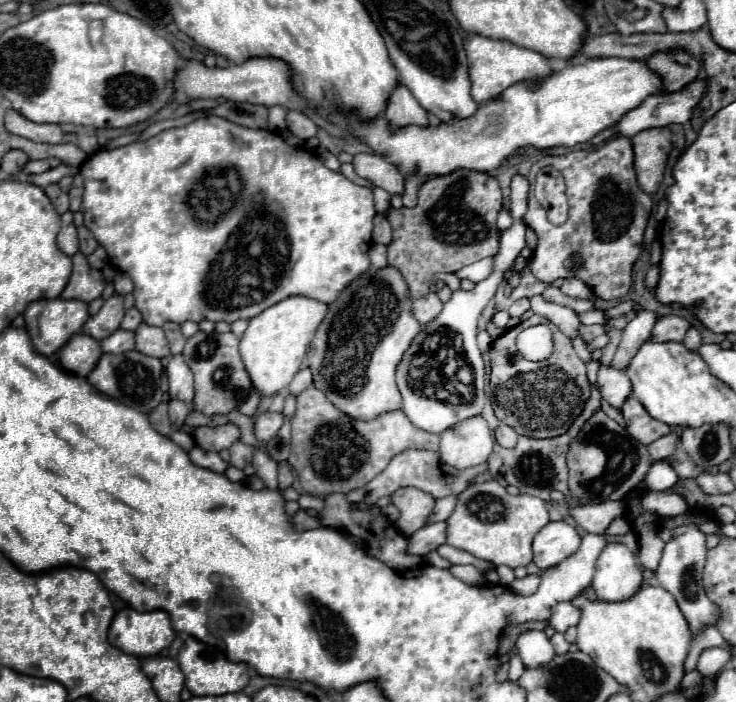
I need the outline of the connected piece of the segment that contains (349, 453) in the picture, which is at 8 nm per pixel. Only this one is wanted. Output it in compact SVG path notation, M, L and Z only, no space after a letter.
M310 386L296 398L296 414L292 416L292 452L288 464L300 476L298 480L306 492L328 496L332 492L352 492L366 486L366 482L378 476L390 460L404 450L416 448L438 452L438 444L438 434L418 430L402 410L362 422L342 414L320 390Z

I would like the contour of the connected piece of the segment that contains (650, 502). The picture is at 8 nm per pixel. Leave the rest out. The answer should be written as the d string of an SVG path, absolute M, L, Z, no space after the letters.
M648 490L642 496L642 508L650 514L656 514L660 518L672 518L678 514L684 514L688 510L688 504L682 496L666 494L666 492L652 492Z

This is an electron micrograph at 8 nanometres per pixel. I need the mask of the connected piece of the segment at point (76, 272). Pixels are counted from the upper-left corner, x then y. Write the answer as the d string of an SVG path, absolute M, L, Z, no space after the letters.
M82 252L74 254L72 264L74 264L72 276L70 276L68 286L62 292L62 298L64 300L82 300L86 304L100 298L102 290L104 290L102 272L90 268L86 262L86 256Z

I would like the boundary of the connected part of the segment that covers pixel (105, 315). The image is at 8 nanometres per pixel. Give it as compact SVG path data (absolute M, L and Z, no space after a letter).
M112 296L112 298L108 298L104 302L104 306L100 308L100 312L96 316L88 318L82 332L92 336L94 340L104 340L104 338L108 338L112 332L116 332L120 328L122 318L124 318L122 296Z

